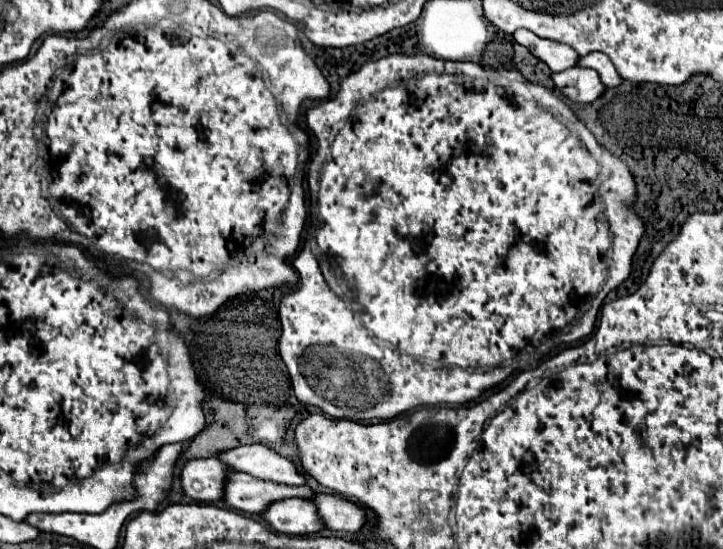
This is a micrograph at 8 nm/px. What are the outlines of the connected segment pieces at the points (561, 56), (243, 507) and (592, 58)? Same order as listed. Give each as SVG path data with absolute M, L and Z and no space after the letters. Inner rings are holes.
M519 29L513 37L519 45L527 47L535 57L539 57L543 63L547 63L553 73L559 73L559 71L565 71L565 69L577 65L579 55L569 45L553 43L551 39L541 39L527 29Z
M239 471L231 473L225 483L225 503L229 503L237 511L251 513L251 515L261 515L263 511L267 511L271 503L291 499L291 497L315 499L317 493L307 485L295 487L295 485L271 483Z
M589 53L589 55L579 59L579 65L595 69L599 73L601 81L605 83L605 87L617 87L623 83L621 75L617 75L617 69L613 67L613 63L603 53Z

